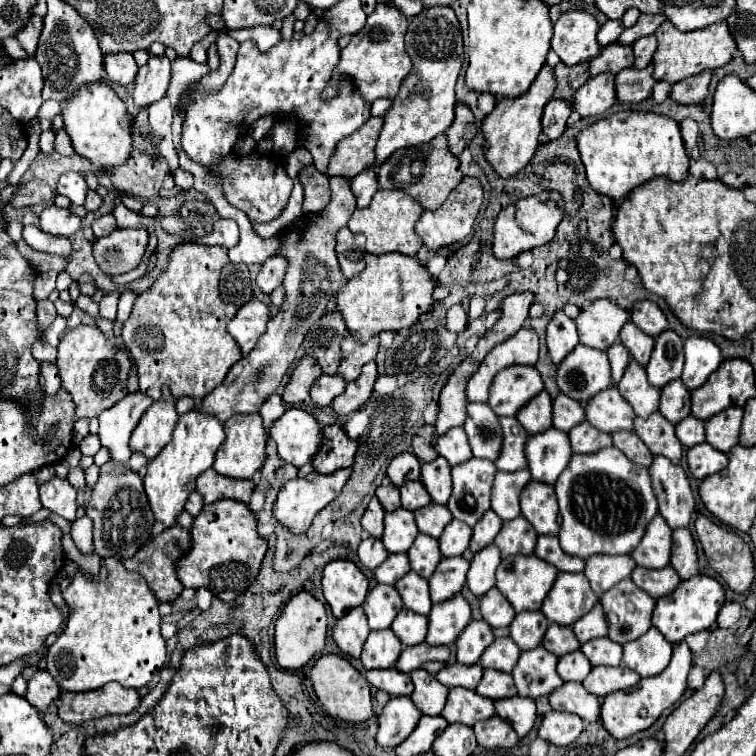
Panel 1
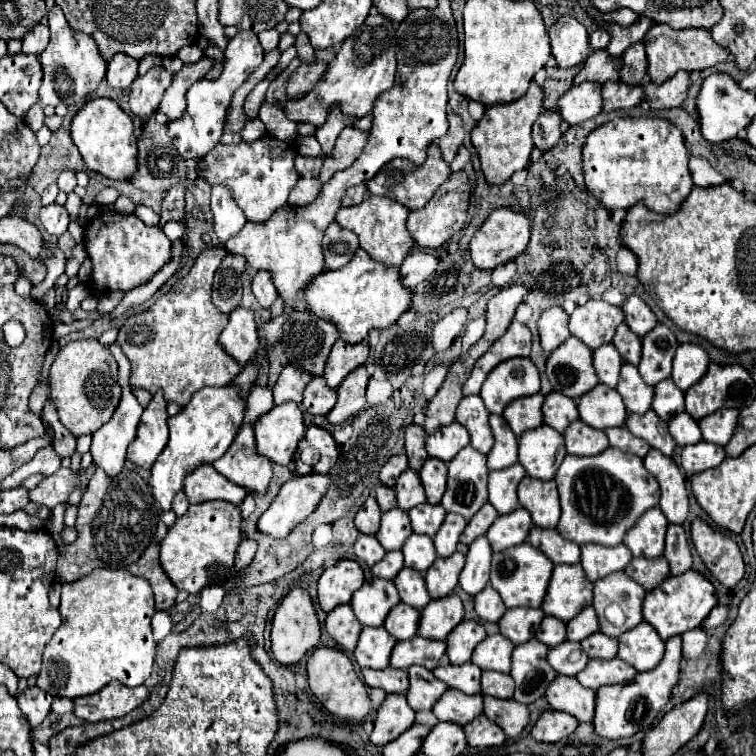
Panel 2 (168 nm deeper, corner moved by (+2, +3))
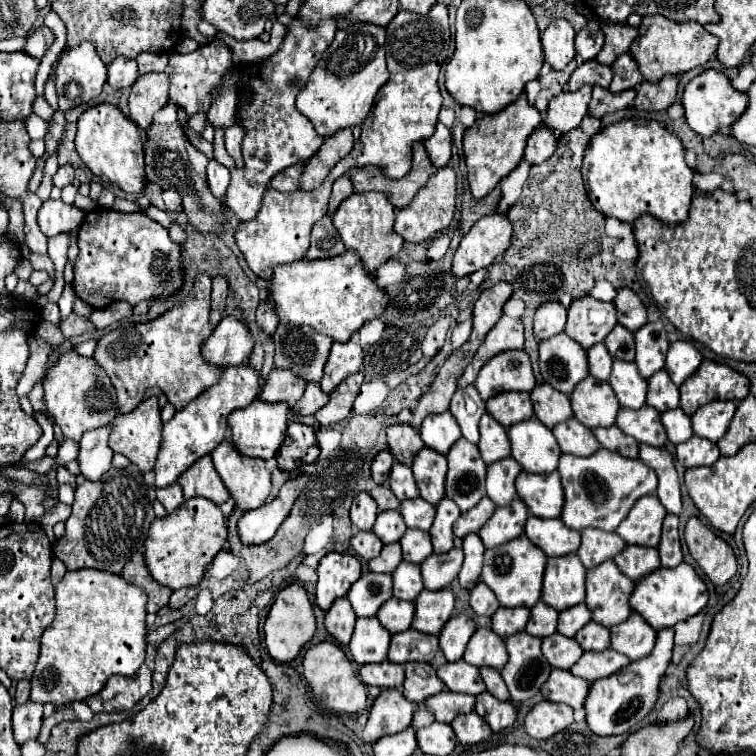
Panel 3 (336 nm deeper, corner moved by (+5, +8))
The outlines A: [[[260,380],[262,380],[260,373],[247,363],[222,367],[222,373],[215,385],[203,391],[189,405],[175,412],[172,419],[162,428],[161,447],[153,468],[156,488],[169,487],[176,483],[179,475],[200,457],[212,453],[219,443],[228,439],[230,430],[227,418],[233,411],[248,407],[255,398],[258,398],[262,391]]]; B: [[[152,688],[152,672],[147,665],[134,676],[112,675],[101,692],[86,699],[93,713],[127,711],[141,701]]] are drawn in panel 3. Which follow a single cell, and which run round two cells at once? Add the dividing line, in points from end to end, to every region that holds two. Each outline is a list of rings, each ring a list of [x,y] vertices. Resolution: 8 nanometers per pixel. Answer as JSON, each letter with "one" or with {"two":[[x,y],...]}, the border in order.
{"A":"one","B":"one"}

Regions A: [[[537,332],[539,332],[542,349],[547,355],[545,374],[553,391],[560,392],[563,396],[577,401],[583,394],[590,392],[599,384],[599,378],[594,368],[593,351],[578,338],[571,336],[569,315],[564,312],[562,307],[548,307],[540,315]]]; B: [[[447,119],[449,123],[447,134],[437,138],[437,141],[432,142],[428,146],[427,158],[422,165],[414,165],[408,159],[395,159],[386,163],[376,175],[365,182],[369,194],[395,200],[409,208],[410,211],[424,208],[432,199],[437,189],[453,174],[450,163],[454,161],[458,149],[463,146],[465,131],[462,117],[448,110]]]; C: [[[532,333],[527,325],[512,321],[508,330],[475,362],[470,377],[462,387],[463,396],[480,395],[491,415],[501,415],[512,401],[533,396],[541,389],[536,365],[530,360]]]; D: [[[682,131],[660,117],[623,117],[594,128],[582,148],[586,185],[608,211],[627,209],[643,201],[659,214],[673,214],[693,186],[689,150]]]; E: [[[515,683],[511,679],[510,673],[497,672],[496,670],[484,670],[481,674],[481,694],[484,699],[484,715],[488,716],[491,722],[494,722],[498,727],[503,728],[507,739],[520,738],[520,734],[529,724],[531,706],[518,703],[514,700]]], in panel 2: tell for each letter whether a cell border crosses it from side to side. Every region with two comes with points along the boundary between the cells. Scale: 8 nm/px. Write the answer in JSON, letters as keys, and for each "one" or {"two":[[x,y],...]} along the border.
{"A":{"two":[[570,337],[558,347],[547,355]]},"B":{"two":[[437,141],[441,157],[449,165]]},"C":{"two":[[528,357],[510,357],[498,363],[483,379],[480,394]]},"D":"one","E":{"two":[[483,695],[493,695],[496,698],[512,697]]}}

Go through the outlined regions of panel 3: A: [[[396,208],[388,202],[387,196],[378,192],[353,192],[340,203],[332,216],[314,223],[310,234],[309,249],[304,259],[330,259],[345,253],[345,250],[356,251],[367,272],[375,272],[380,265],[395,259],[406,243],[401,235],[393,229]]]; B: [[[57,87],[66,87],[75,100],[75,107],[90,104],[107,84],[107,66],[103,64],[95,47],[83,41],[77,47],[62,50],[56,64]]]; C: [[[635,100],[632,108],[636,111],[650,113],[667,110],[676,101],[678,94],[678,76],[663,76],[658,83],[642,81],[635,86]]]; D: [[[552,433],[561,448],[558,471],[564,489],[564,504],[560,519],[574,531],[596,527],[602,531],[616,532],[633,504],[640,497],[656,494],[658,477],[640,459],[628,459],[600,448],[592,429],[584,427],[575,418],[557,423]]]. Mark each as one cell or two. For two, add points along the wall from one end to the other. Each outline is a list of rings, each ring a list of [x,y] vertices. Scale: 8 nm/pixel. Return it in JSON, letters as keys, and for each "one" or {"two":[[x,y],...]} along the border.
{"A":{"two":[[332,216],[332,225],[338,232],[338,237],[346,249]]},"B":"one","C":"one","D":{"two":[[599,448],[586,456],[570,453],[562,454]]}}

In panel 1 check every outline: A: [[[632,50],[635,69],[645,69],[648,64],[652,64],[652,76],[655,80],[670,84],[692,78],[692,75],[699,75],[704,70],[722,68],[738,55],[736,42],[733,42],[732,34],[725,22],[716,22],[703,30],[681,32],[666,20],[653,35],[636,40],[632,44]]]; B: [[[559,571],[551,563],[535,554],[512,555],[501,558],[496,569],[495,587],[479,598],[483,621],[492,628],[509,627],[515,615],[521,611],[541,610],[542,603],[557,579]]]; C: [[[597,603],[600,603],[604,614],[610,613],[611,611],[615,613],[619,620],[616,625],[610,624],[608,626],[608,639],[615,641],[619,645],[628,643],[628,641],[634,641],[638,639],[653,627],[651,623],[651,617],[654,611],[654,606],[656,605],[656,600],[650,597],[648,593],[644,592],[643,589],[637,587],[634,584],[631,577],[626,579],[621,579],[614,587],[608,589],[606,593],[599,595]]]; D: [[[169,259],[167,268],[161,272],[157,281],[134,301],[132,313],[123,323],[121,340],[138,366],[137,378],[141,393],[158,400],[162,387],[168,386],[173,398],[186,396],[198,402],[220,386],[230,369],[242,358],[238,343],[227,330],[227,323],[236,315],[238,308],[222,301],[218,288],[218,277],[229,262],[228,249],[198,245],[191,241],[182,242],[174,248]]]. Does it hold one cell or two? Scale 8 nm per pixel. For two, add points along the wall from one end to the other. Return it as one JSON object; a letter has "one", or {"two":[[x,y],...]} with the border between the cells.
{"A":{"two":[[653,33],[656,40],[656,48],[653,52],[651,63]]},"B":{"two":[[495,586],[506,600],[517,613]]},"C":"one","D":"one"}

